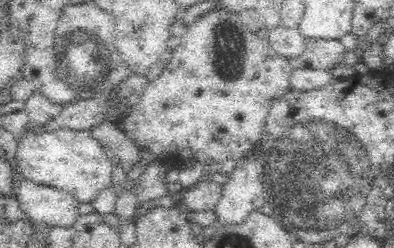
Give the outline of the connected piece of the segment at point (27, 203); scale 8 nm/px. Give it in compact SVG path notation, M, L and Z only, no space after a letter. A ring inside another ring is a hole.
M22 180L17 185L19 209L24 217L37 226L70 228L78 221L78 198L52 187L34 186Z

